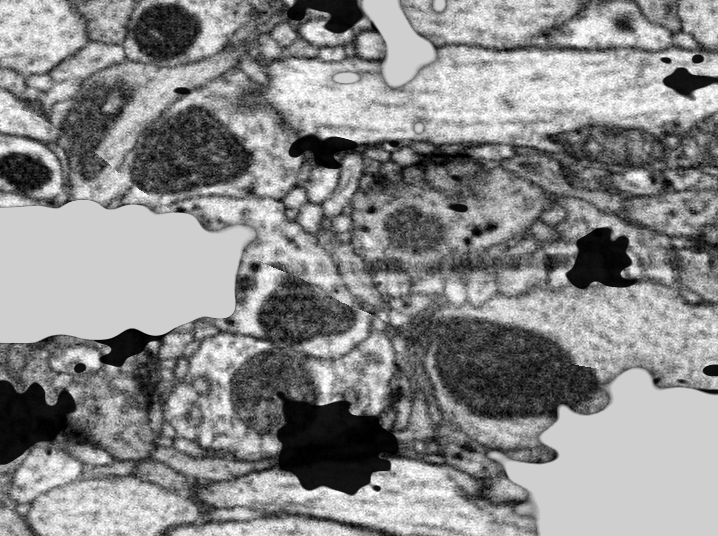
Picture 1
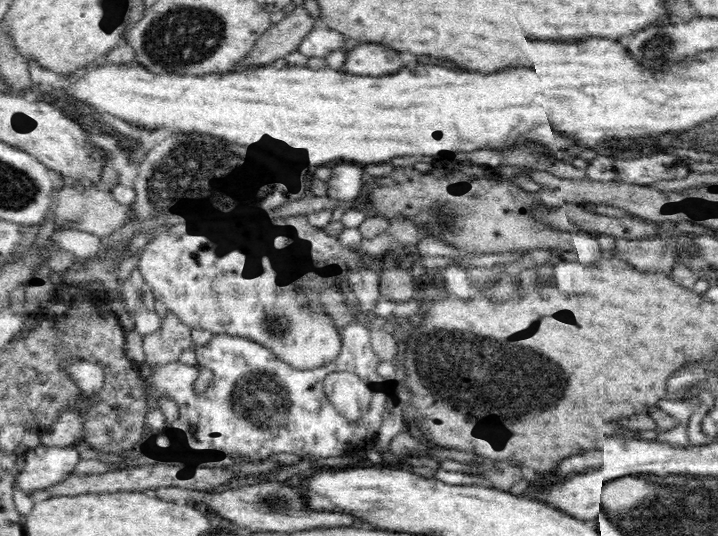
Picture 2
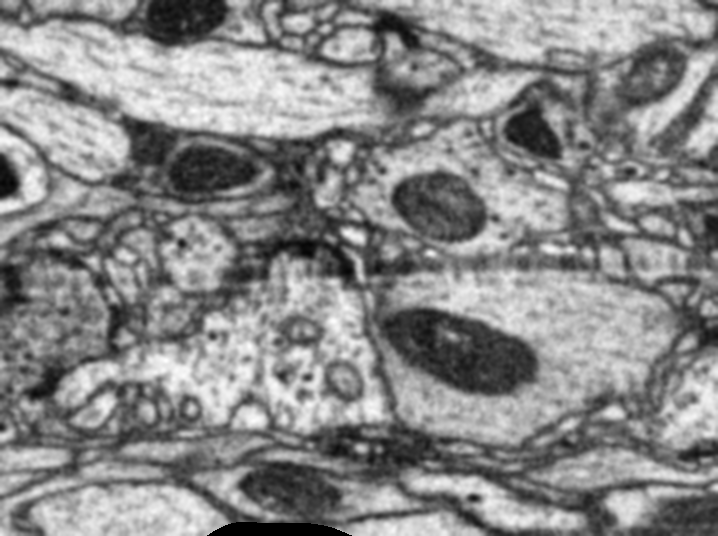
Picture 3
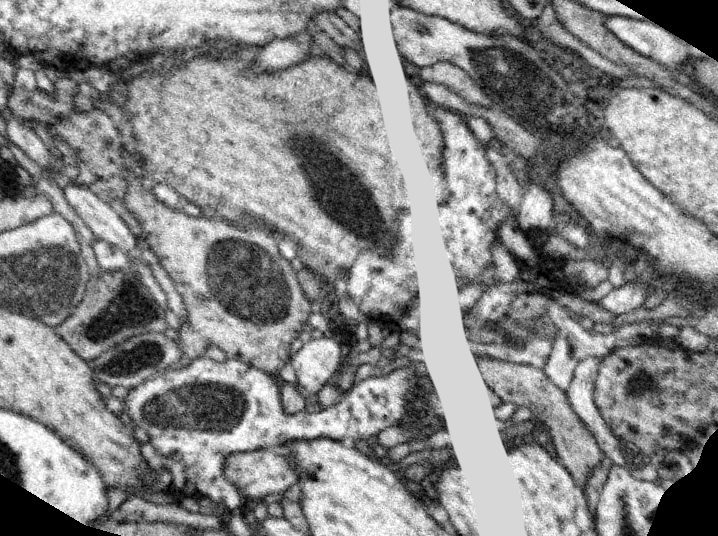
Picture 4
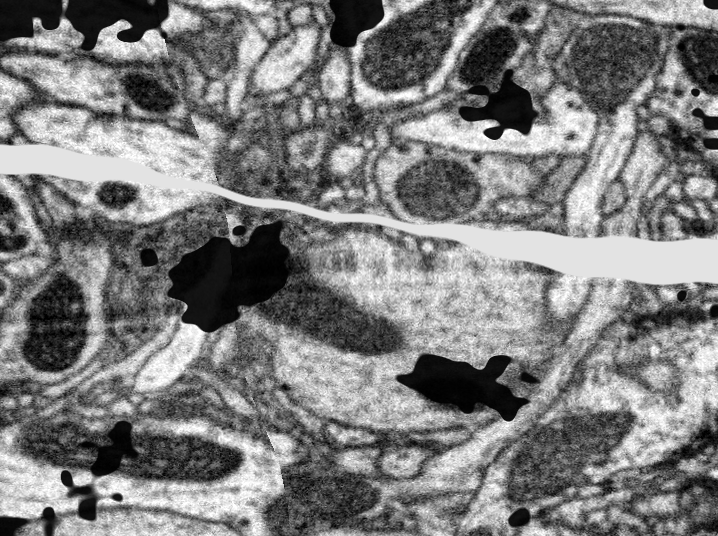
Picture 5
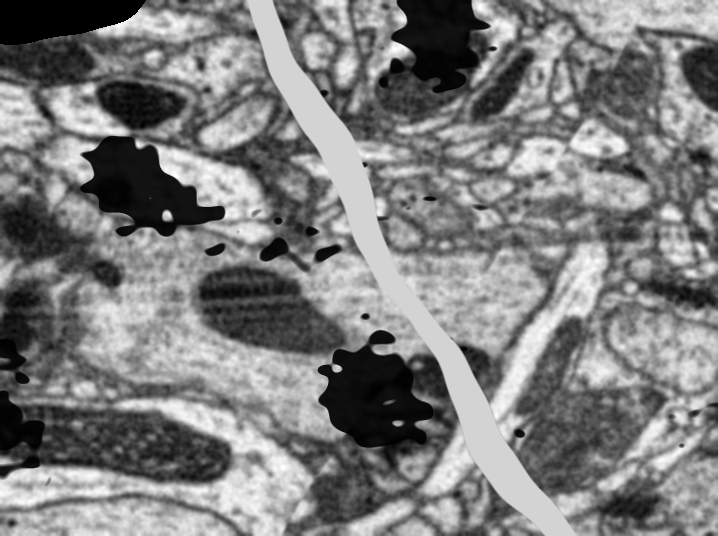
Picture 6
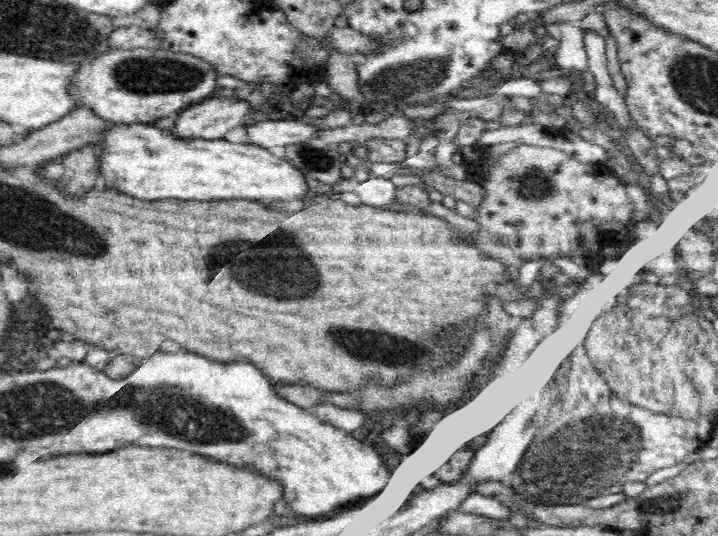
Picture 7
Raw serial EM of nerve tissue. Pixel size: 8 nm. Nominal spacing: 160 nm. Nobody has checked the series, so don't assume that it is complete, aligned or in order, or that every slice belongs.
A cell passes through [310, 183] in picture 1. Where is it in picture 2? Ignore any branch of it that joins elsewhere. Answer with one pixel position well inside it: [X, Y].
[345, 185]

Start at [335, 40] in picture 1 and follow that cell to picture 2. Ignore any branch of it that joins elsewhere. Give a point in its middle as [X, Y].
[321, 42]

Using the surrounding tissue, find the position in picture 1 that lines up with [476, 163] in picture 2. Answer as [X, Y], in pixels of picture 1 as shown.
[464, 143]

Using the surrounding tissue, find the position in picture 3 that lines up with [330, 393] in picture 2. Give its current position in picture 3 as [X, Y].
[328, 378]

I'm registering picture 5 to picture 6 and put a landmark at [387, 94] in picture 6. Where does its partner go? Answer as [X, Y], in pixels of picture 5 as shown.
[379, 60]

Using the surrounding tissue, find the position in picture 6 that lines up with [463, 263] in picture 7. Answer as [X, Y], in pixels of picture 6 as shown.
[463, 290]

